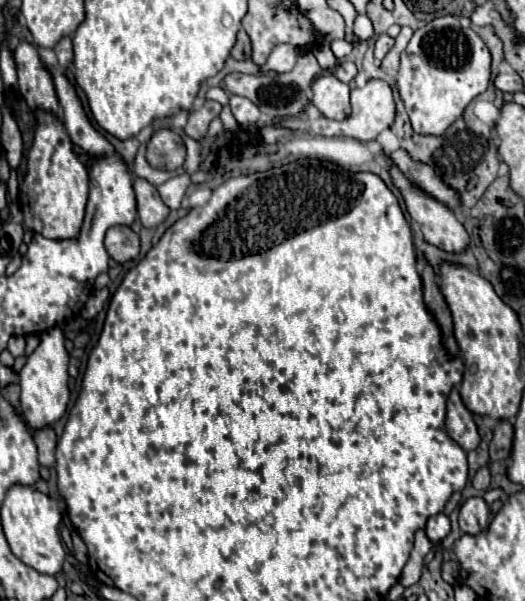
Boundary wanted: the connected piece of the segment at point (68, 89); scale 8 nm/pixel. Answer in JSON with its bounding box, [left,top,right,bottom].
[51,71,113,149]

